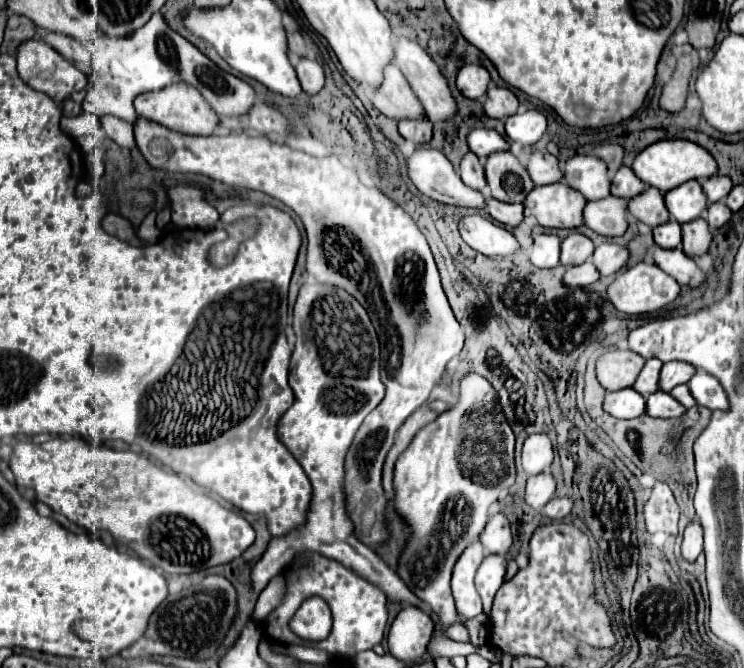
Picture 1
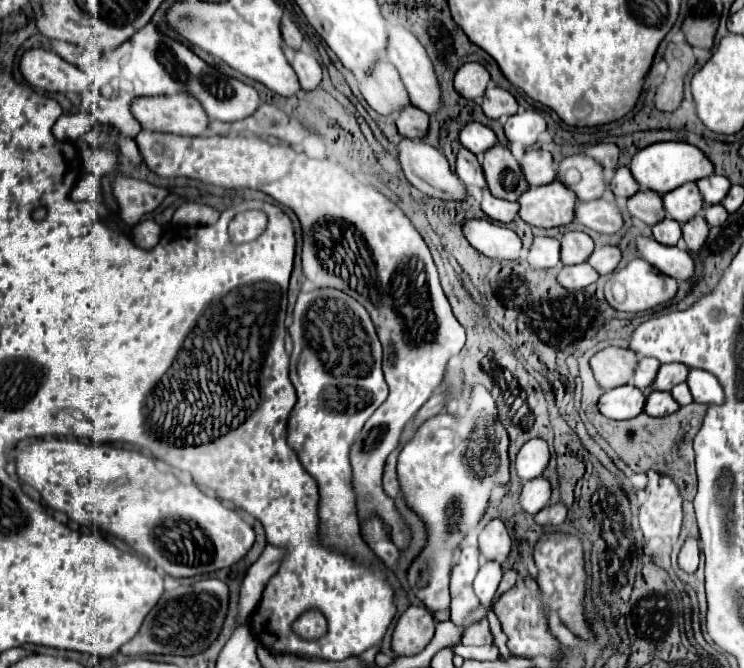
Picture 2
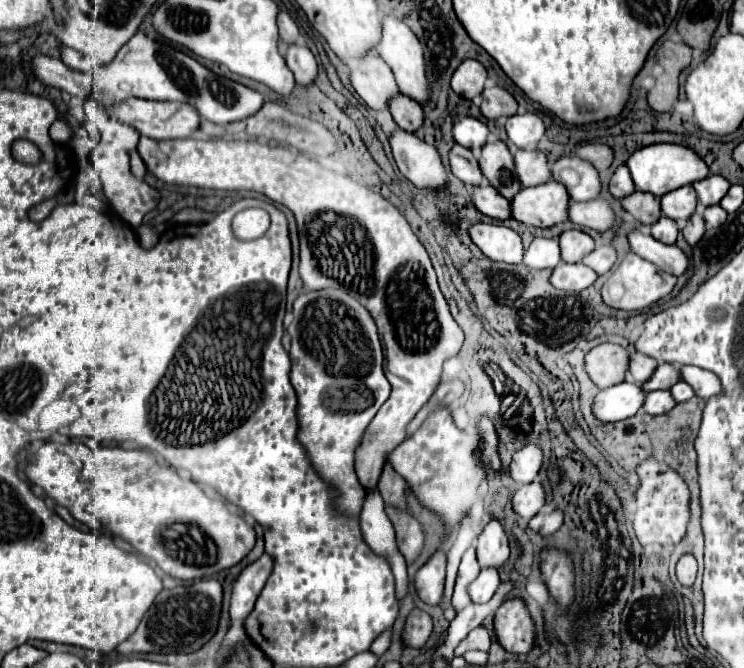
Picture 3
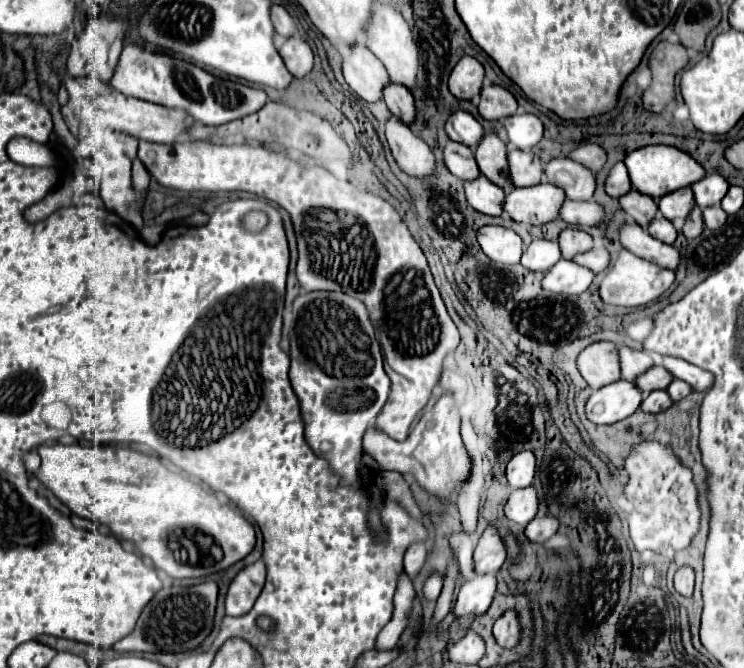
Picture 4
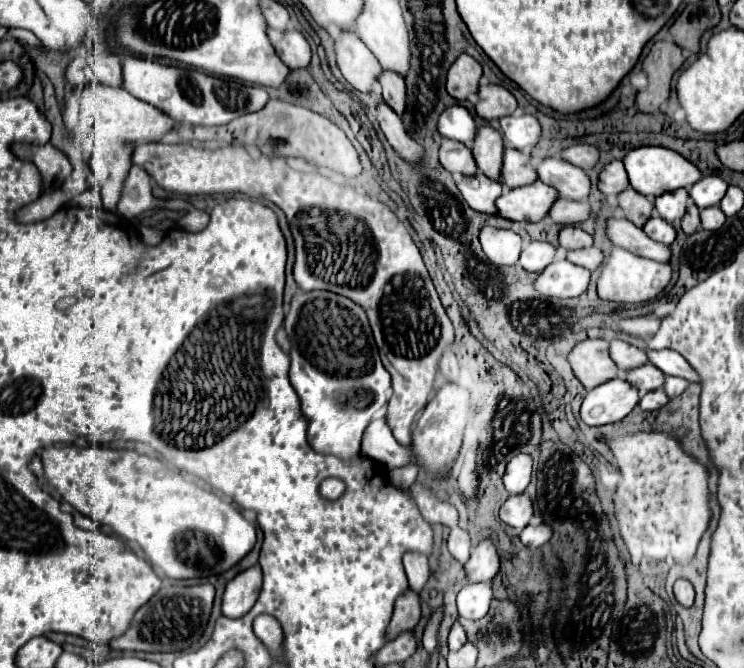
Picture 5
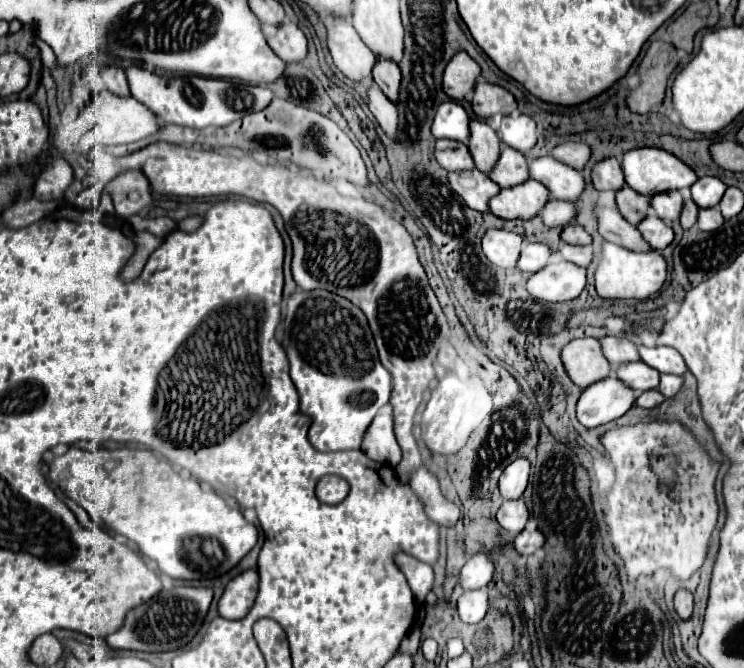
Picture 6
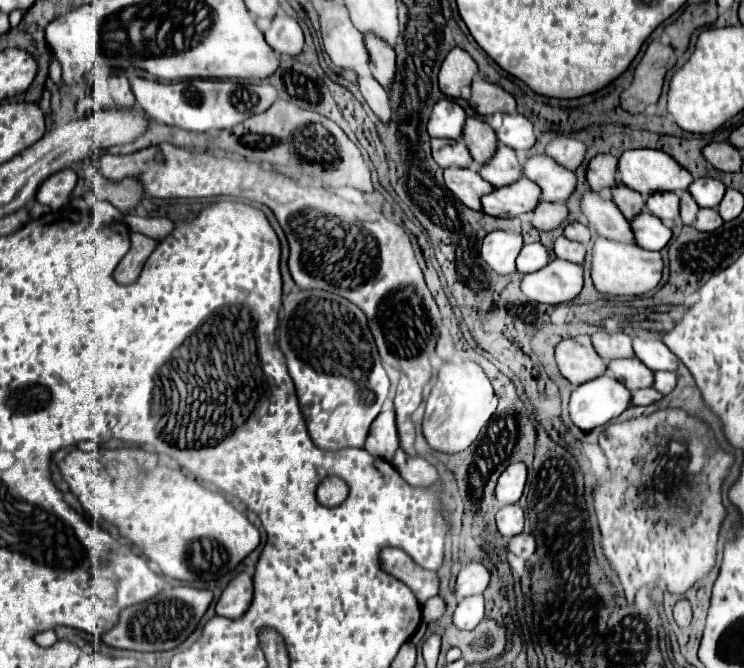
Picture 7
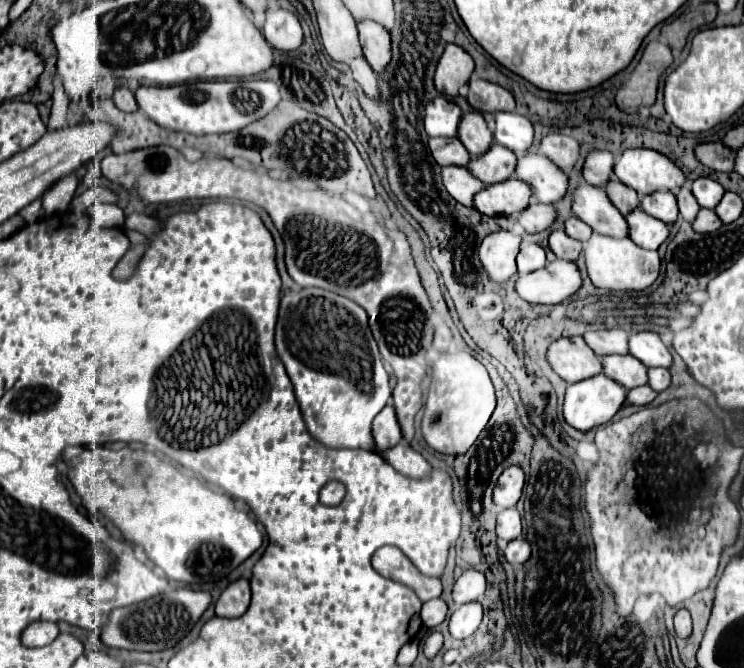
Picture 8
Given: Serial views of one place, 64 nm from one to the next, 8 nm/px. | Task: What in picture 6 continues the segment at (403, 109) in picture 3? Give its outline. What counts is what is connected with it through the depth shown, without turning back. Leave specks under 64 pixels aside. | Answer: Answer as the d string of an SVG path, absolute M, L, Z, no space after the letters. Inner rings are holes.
M378 56L378 58L376 58L376 64L374 64L374 68L372 68L372 76L374 76L374 82L382 88L382 92L384 92L392 102L396 102L398 86L400 86L400 68L396 66L396 62L390 60L390 58Z

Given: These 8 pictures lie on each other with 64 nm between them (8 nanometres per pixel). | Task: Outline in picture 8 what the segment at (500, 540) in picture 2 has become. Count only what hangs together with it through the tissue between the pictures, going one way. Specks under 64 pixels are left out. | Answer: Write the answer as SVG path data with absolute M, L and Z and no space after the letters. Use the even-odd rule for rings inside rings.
M466 570L454 584L452 598L456 606L468 604L468 602L478 602L486 590L486 580L478 570Z

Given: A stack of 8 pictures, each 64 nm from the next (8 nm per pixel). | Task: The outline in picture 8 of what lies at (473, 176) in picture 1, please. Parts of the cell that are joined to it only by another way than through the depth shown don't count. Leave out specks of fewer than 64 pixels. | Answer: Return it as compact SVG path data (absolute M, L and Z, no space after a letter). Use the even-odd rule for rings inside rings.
M430 138L430 152L440 166L466 166L470 160L470 154L458 138Z

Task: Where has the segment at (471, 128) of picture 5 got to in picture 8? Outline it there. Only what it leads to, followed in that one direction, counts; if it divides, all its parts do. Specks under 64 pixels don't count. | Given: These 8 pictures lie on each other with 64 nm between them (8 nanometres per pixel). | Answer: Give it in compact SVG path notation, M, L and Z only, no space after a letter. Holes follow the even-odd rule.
M444 96L432 98L424 108L424 128L428 136L456 136L462 110Z

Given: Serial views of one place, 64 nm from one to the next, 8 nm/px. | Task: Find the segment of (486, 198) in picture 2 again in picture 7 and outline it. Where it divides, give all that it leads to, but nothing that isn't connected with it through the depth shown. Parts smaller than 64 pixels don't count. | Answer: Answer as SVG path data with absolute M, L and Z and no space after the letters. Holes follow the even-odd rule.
M446 168L444 180L448 190L468 208L482 210L480 208L480 196L492 192L492 186L480 178L480 174L472 168Z

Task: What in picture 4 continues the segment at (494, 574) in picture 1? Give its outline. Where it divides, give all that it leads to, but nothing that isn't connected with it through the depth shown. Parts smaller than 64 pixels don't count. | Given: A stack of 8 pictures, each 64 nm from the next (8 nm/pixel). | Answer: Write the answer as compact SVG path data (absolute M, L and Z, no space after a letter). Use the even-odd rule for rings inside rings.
M476 576L458 592L458 600L454 606L456 616L482 616L488 612L492 598L496 592L496 576Z

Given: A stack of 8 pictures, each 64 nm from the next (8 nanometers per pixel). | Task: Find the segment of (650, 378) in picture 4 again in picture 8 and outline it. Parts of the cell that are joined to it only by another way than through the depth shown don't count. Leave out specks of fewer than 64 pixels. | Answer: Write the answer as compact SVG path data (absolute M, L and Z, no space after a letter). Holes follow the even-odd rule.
M610 354L610 356L602 356L600 360L602 360L602 372L614 382L618 382L620 386L624 386L626 390L648 382L646 366L640 364L630 354L624 354L624 356Z

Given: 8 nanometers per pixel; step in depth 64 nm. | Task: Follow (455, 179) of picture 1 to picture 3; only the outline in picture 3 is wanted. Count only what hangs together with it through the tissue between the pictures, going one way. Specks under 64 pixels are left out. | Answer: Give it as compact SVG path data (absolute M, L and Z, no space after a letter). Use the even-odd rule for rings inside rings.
M402 128L390 136L390 148L398 170L418 188L440 188L444 184L444 166L434 146Z

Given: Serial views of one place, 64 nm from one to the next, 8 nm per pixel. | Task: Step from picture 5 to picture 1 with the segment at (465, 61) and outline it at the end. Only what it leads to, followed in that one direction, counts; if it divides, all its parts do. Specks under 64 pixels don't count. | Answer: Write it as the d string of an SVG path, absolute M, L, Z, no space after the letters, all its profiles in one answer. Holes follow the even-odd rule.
M464 64L456 76L456 88L466 98L472 98L472 100L486 94L488 82L490 82L490 74L480 64Z

